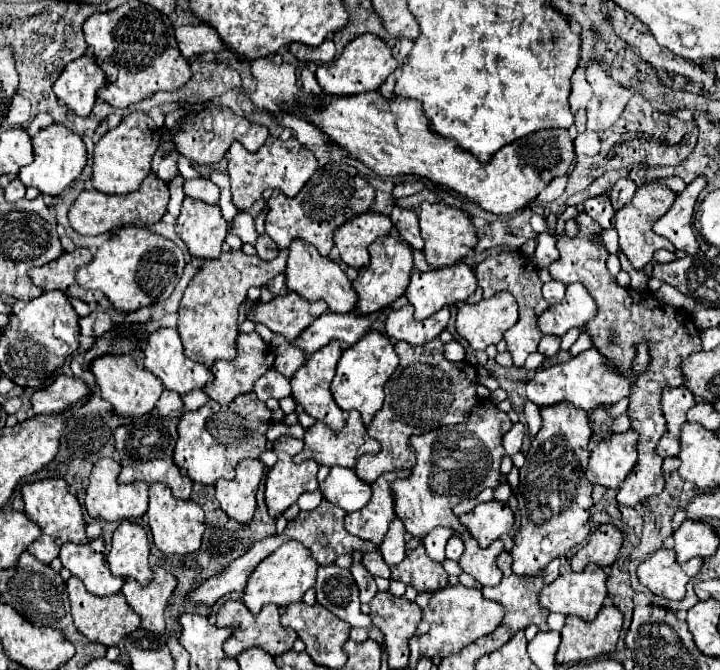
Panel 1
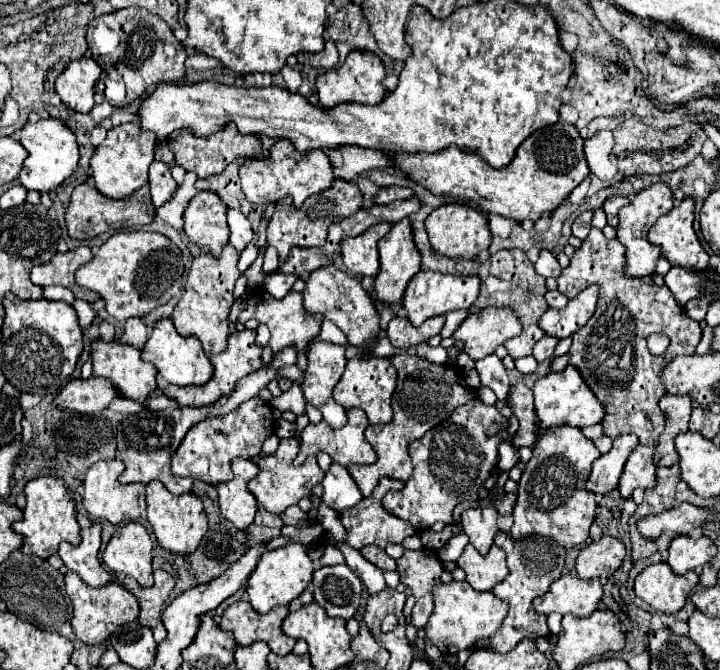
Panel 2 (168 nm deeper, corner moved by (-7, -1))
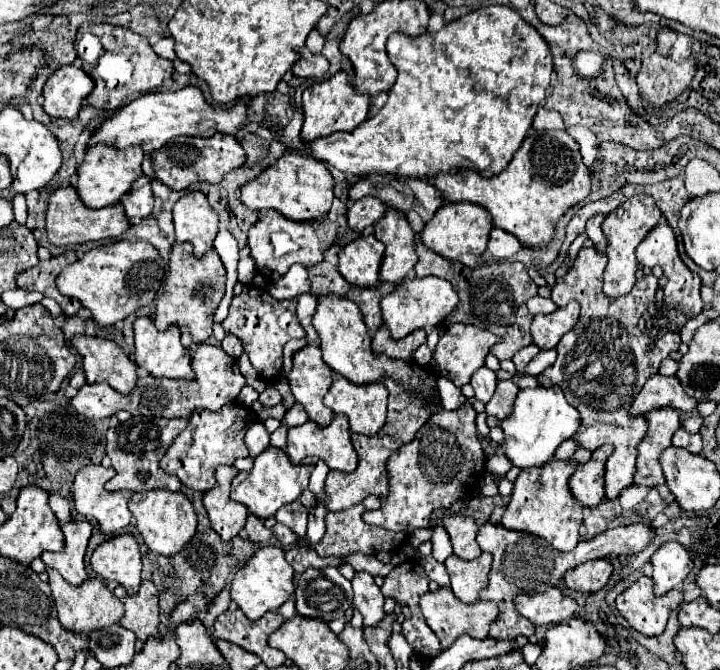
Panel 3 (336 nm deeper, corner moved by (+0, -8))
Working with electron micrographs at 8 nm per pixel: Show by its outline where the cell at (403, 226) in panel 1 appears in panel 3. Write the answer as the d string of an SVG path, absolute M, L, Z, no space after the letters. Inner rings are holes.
M422 242L416 244L416 254L418 254L418 262L414 266L414 276L416 278L424 278L424 276L444 278L444 280L452 282L452 288L456 290L456 294L460 298L456 310L444 320L446 326L464 322L464 324L480 326L482 330L488 330L488 332L500 336L502 342L494 344L490 350L498 360L512 358L512 354L516 354L520 348L532 344L532 338L530 338L532 316L528 314L526 300L536 296L538 286L528 276L524 264L492 262L492 264L484 264L484 266L472 270L472 268L464 268L456 262L450 262L450 260L438 256L436 252L424 248Z

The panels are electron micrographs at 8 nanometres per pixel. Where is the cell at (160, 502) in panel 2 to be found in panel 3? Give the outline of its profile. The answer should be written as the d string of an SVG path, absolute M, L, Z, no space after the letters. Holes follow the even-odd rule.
M162 488L148 490L148 492L134 492L128 502L128 510L136 518L136 528L142 534L148 550L162 556L172 556L180 552L196 532L194 508L182 492L172 492Z

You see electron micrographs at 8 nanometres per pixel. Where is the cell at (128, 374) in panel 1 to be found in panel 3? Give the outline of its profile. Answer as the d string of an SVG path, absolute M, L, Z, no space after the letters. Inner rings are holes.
M72 336L72 346L82 356L86 384L106 382L116 392L128 394L136 384L136 364L112 340L94 336Z

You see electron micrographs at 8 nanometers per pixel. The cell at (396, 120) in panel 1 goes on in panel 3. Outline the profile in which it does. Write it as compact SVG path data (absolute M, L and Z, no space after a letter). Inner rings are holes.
M532 130L528 132L528 138L524 138L518 152L512 156L510 164L500 174L492 178L484 178L476 170L458 170L448 174L438 174L434 186L442 192L444 200L448 202L468 200L484 206L492 214L494 226L514 234L526 248L546 248L554 238L554 228L558 220L566 214L568 208L588 198L592 182L590 182L590 170L582 162L580 146L566 130Z

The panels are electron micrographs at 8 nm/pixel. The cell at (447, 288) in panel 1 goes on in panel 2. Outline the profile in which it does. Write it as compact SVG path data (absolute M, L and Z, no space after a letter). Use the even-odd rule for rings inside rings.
M421 269L411 281L409 287L403 295L403 307L407 309L407 317L409 321L419 327L421 323L425 323L429 317L435 315L445 315L447 311L453 309L467 309L473 305L473 301L479 295L479 287L481 287L481 279L477 275L449 275L449 273L437 273L437 271L429 271L429 269Z

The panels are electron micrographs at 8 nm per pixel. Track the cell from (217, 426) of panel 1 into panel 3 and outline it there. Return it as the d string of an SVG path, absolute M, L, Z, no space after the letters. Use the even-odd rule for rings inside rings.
M230 402L228 406L222 406L216 412L194 410L188 426L174 438L172 446L162 456L160 468L168 474L178 476L184 486L198 492L206 492L216 484L214 478L216 466L220 464L232 466L236 458L248 456L248 448L244 446L244 434L252 422L254 422L252 410L238 402Z

